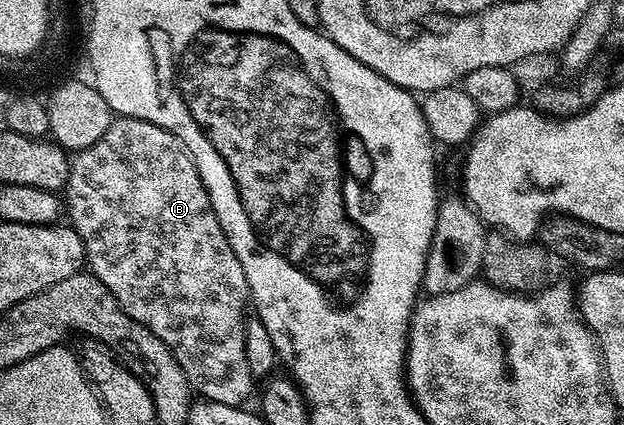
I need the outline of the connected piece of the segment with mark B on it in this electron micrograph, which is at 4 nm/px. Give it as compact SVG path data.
M128 117L114 118L107 133L103 133L103 137L95 145L91 145L85 151L78 151L72 156L69 165L68 191L67 219L69 215L68 222L79 233L79 237L83 237L85 258L91 274L99 281L103 281L103 285L107 285L107 289L113 294L115 301L119 301L119 305L125 310L127 317L147 325L147 329L151 329L151 333L155 333L155 337L159 337L159 341L163 341L163 345L167 345L167 349L171 349L171 353L175 357L175 361L179 361L183 373L187 373L190 387L201 399L210 399L219 405L242 406L246 402L244 399L252 393L253 386L255 386L251 369L247 369L247 349L245 348L245 320L247 318L245 307L247 311L251 303L247 277L243 273L243 265L239 261L239 257L235 257L235 253L219 225L219 217L215 217L213 206L207 197L207 189L197 172L197 166L181 142L171 133L167 133L167 129L159 129L159 125L151 125L151 121Z

